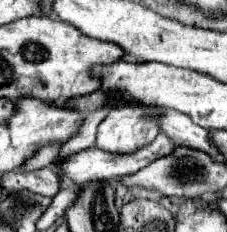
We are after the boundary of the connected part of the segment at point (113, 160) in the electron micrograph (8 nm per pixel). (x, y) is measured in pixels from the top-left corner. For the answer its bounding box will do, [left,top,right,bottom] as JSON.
[53,132,175,184]

